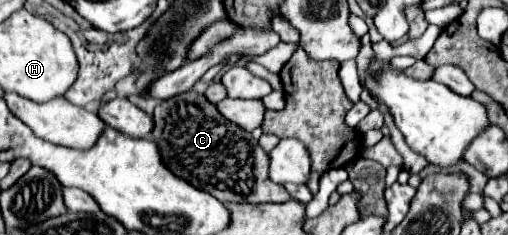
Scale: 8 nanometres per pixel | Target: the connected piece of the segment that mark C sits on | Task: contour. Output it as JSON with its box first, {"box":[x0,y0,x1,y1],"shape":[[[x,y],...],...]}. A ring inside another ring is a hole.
{"box":[152,91,290,203],"shape":[[[186,91],[160,101],[152,113],[154,131],[152,141],[158,145],[162,163],[180,179],[188,181],[196,189],[204,189],[218,201],[232,203],[284,203],[290,193],[270,181],[268,177],[268,153],[258,145],[258,141],[224,119],[202,93]]]}

